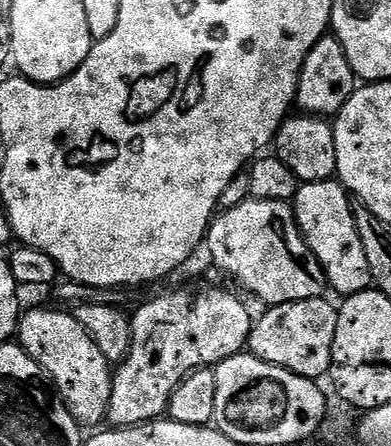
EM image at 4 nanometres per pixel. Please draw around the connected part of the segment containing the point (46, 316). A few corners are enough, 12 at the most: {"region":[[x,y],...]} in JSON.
{"region":[[24,311],[19,347],[81,426],[103,424],[112,365],[70,311]]}

